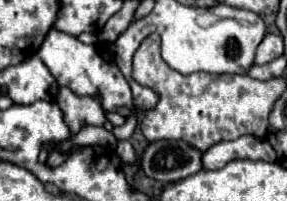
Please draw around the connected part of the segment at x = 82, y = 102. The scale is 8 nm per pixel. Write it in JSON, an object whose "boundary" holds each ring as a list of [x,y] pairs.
{"boundary":[[[59,88],[57,104],[65,112],[65,120],[71,128],[71,134],[77,134],[81,126],[85,124],[95,124],[103,126],[105,122],[105,110],[95,96],[77,96],[69,88]]]}

